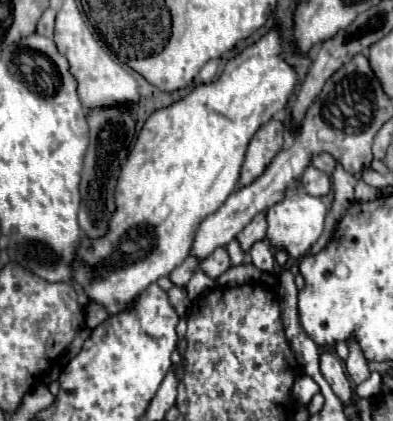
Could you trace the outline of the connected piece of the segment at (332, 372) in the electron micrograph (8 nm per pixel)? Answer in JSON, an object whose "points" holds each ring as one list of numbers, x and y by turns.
{"points":[[321,354,321,372,325,376,325,380,329,382,329,386,333,388,335,396,343,402,343,404,351,404,353,402,353,388,351,382,341,366,341,362,333,356,333,354]]}

